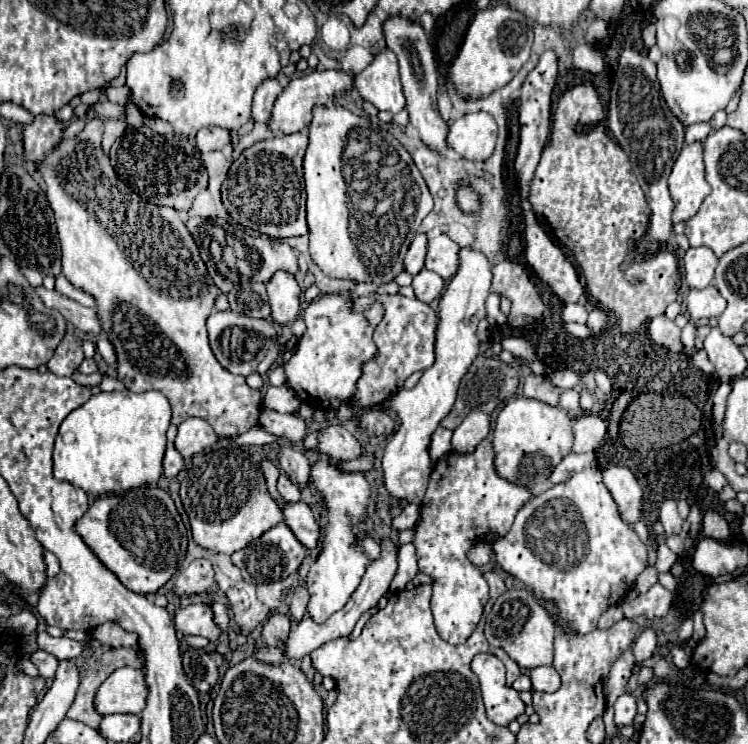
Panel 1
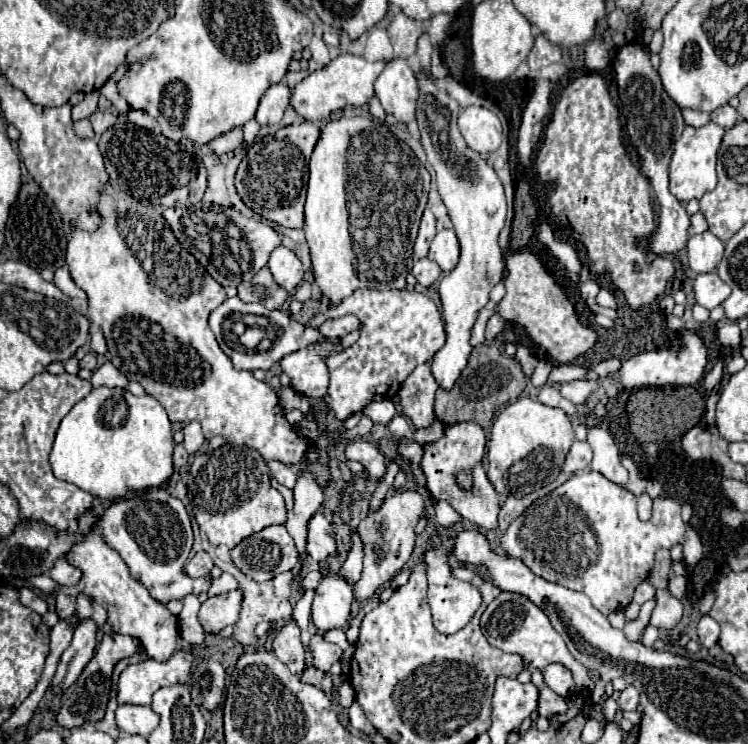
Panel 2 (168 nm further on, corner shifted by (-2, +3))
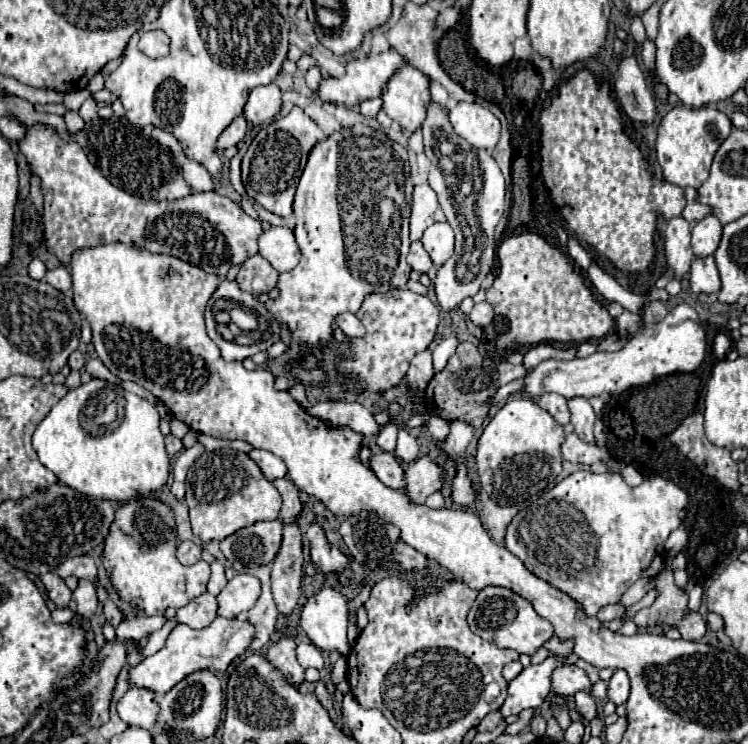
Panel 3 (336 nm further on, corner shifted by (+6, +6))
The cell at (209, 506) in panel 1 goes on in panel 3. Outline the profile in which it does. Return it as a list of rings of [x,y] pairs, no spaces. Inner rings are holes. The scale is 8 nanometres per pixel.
[[[226,446],[220,450],[204,452],[190,466],[186,476],[186,504],[190,508],[194,536],[202,542],[220,542],[254,522],[276,520],[280,514],[282,498],[246,452]]]

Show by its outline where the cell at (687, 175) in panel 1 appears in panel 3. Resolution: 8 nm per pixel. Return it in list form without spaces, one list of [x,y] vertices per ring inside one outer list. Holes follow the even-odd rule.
[[[676,106],[668,110],[668,114],[662,118],[662,124],[658,128],[658,164],[662,168],[664,180],[670,184],[676,184],[680,188],[700,188],[710,174],[712,158],[724,142],[724,138],[730,134],[732,122],[724,112],[712,110],[712,108],[684,108]]]

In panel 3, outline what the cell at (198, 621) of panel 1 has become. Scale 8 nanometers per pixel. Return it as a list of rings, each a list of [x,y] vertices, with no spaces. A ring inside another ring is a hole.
[[[238,574],[216,596],[216,600],[218,600],[218,616],[234,618],[240,612],[248,612],[254,606],[258,596],[260,596],[258,578],[248,576],[248,574]]]

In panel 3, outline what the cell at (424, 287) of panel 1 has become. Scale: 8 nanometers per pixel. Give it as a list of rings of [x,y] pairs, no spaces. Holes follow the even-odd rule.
[[[412,242],[410,246],[410,252],[408,252],[408,258],[406,258],[408,266],[420,274],[426,274],[430,268],[432,268],[432,260],[428,256],[428,252],[424,250],[422,242]]]

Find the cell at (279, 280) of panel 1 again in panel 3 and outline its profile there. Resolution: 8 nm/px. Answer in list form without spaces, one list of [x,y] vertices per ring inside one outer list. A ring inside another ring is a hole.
[[[272,226],[260,236],[260,256],[266,258],[280,274],[292,270],[300,260],[300,250],[290,228]]]

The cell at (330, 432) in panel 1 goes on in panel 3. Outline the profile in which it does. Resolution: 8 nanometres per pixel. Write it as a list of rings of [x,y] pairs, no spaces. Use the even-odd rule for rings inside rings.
[[[378,452],[370,456],[370,468],[376,474],[376,478],[394,490],[400,490],[404,486],[404,468],[400,460],[396,460],[390,452]]]

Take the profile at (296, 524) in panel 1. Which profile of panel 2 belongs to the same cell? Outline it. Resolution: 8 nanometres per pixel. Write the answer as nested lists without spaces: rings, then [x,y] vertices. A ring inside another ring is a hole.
[[[316,513],[308,525],[308,555],[320,563],[334,553],[336,553],[334,527],[322,513]]]

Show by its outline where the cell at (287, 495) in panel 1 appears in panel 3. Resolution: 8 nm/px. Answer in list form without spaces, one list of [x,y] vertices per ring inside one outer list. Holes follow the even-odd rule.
[[[252,450],[250,458],[260,466],[260,470],[264,472],[264,476],[272,482],[276,478],[284,478],[286,476],[286,466],[284,462],[280,462],[280,458],[276,458],[272,452],[268,450]]]

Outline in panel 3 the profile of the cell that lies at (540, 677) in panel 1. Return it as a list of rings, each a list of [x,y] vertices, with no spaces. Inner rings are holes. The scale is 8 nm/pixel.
[[[558,666],[552,672],[552,692],[562,696],[574,696],[578,690],[590,690],[590,680],[586,672],[578,666]]]

